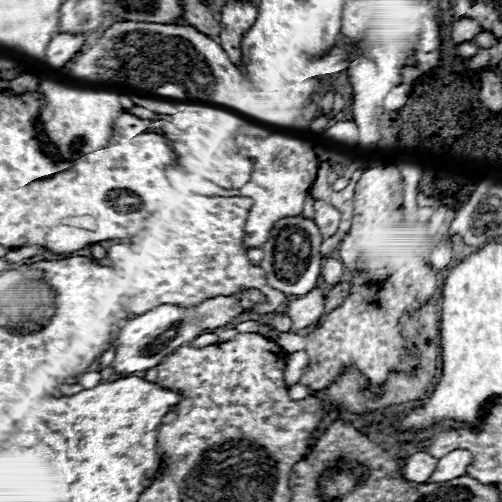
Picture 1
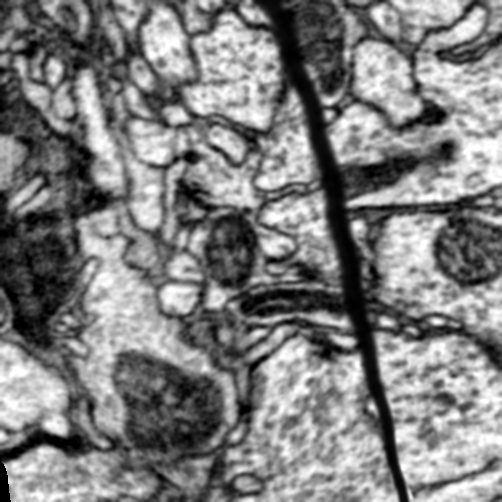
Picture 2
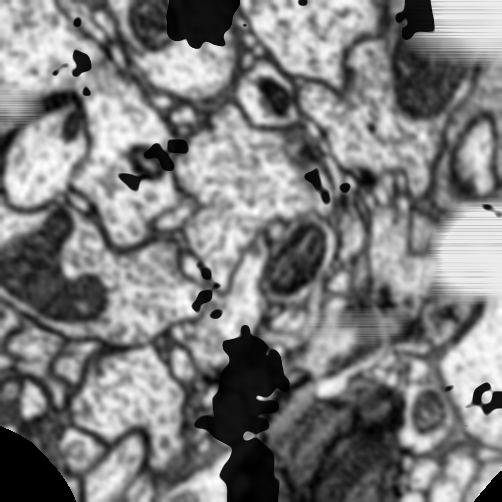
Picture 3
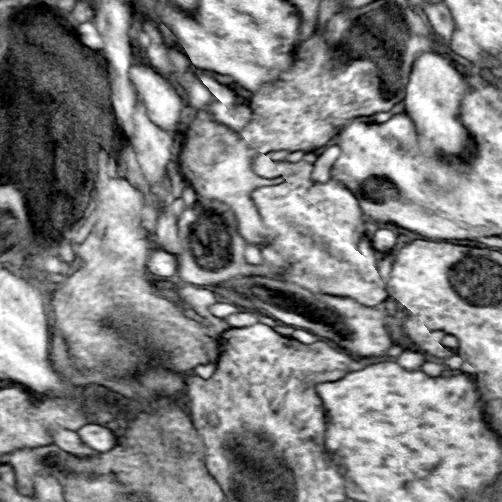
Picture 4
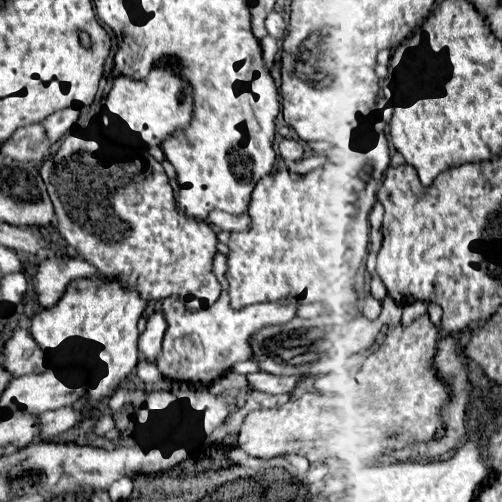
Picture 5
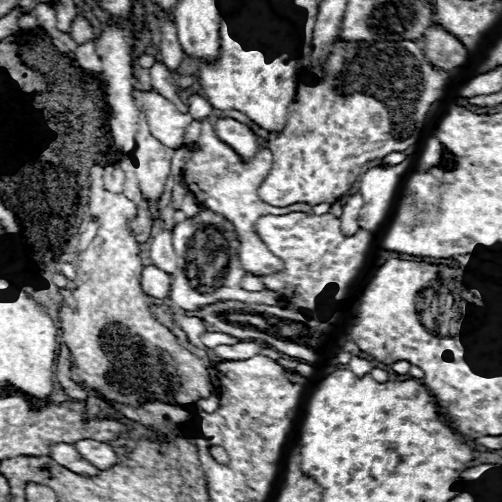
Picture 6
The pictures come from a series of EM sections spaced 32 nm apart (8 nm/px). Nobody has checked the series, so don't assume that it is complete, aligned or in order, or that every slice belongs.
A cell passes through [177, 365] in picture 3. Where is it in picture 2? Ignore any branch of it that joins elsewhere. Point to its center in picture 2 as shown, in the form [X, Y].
[228, 141]

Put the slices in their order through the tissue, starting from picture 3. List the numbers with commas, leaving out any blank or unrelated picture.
3, 1, 5, 4, 6, 2

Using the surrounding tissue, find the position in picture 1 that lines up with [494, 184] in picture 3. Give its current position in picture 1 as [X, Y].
[370, 478]

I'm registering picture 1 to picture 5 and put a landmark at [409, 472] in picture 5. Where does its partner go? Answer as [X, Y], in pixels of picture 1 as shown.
[449, 333]

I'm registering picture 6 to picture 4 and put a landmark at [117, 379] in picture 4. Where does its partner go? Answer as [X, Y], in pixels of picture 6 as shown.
[118, 397]

